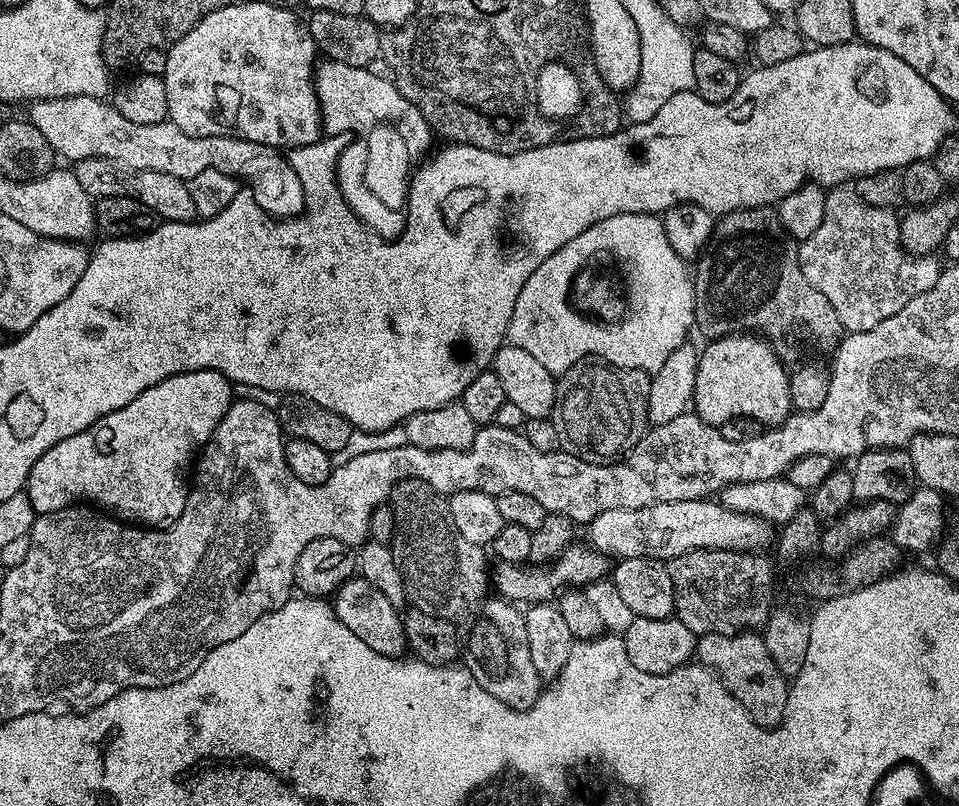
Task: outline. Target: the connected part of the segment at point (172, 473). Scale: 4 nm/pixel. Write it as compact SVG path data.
M214 370L183 372L158 382L158 386L150 386L150 390L142 390L142 394L134 398L134 402L126 402L122 410L106 414L86 430L70 434L70 438L62 438L57 444L50 446L50 450L46 450L46 454L42 454L38 462L34 462L26 485L26 495L32 511L37 514L57 512L83 502L121 521L135 522L152 530L172 524L186 506L189 490L186 481L190 469L202 446L212 439L218 422L222 422L233 399L232 381Z

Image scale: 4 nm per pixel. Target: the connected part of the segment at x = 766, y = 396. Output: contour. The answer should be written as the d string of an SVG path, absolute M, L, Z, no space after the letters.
M752 334L724 336L720 340L705 343L696 362L696 385L692 404L696 415L707 424L724 426L735 416L749 416L760 426L783 424L793 411L789 373L776 357L771 343Z

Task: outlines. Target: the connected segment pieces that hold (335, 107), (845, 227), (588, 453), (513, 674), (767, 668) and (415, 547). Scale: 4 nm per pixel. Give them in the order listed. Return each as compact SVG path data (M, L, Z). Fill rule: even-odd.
M325 59L315 69L314 83L320 103L320 123L325 133L364 134L376 125L392 125L405 139L412 154L426 151L434 141L432 127L424 115L398 91L395 84L370 74L367 68L346 66L337 60Z
M832 186L826 191L826 214L822 214L822 226L810 234L810 238L799 241L800 272L834 306L834 314L838 314L840 327L845 333L874 330L878 322L886 322L890 314L898 314L910 298L930 290L934 282L938 282L942 264L936 261L935 255L912 256L905 252L900 241L900 216L891 208L870 206L870 202L862 202L858 198L855 187Z
M603 362L577 363L571 371L559 377L556 385L556 405L552 408L550 419L554 422L554 430L558 430L559 451L571 452L580 456L582 462L591 464L603 464L631 452L649 427L648 399L651 385L651 375L637 368L614 368Z
M488 598L479 605L480 613L472 624L468 636L462 640L462 664L486 690L486 694L494 694L498 702L506 702L511 708L527 710L540 697L542 678L538 670L534 670L534 662L530 659L530 646L526 638L526 622L524 612L515 603L503 598Z
M752 630L734 634L711 632L697 639L695 659L723 682L728 693L748 711L754 723L764 728L783 724L790 684L778 670L774 658L770 658L763 635Z
M415 478L403 480L392 487L390 507L397 522L390 547L394 562L404 579L411 607L422 610L425 614L455 621L456 616L462 615L471 604L479 605L489 595L490 564L484 561L485 549L458 534L458 526L454 526L454 518L450 518L450 506L445 493L434 490L426 482Z

